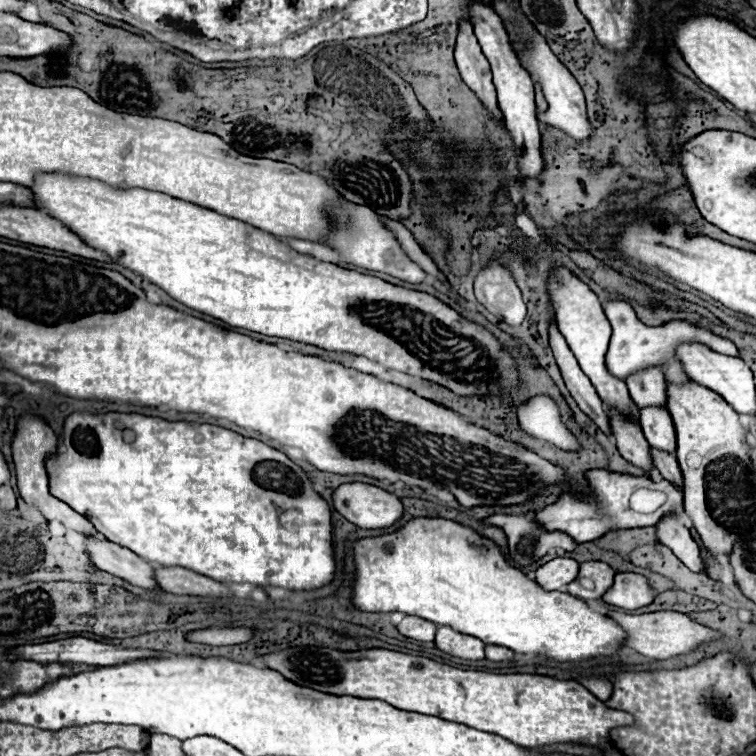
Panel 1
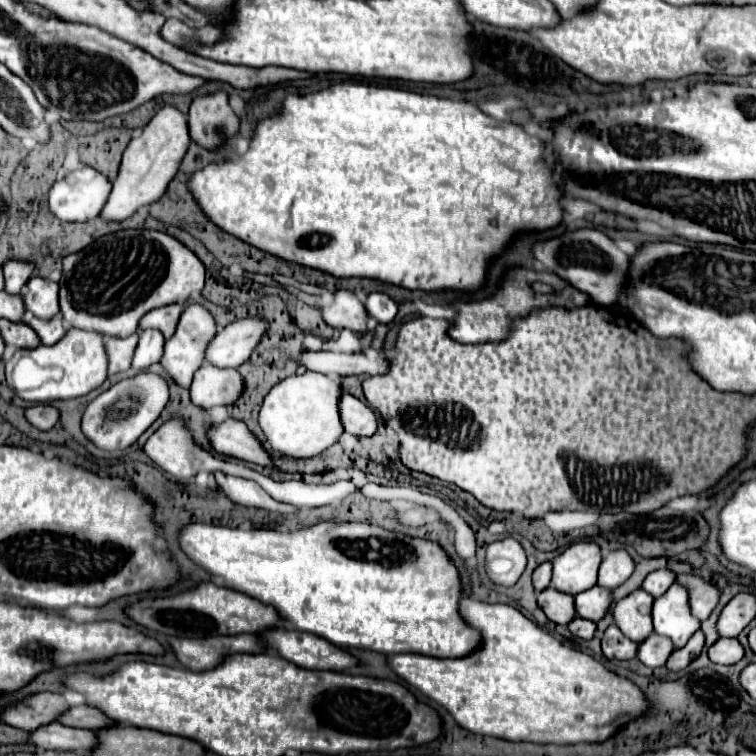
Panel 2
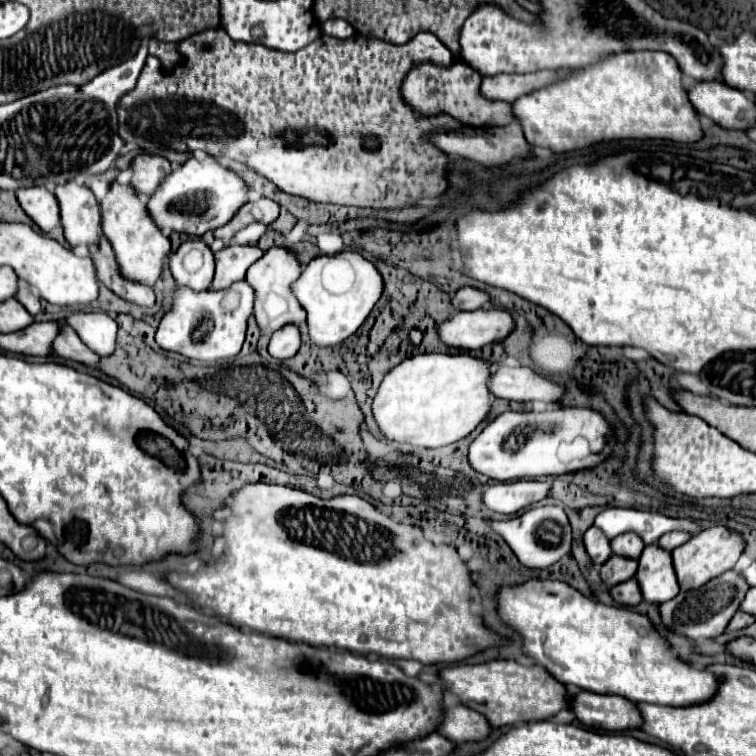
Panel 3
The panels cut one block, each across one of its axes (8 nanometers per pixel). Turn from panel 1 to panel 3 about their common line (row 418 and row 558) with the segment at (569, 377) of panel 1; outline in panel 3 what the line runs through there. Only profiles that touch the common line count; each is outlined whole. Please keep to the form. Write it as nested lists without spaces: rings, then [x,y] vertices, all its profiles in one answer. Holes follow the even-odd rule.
[[[596,526],[588,528],[588,532],[584,534],[584,546],[596,568],[600,568],[612,556],[610,538],[606,538],[606,534]]]

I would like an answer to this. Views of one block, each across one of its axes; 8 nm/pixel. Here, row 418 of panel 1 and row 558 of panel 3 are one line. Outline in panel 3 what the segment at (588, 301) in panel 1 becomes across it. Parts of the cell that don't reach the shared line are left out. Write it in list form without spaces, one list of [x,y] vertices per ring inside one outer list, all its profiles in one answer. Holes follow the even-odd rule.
[[[626,532],[626,534],[620,534],[620,536],[612,538],[612,552],[618,554],[618,556],[626,556],[626,558],[638,560],[642,550],[644,550],[644,542],[634,532]]]

